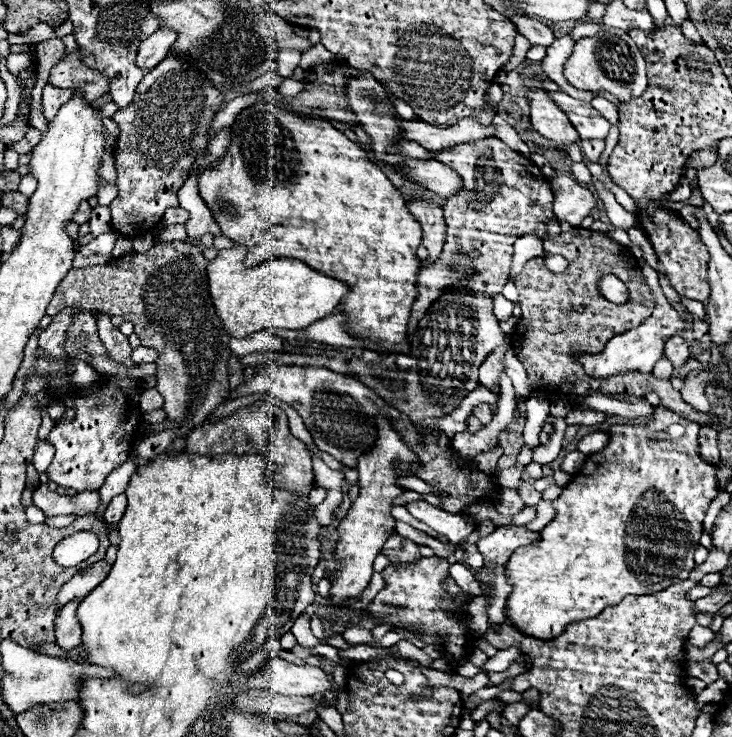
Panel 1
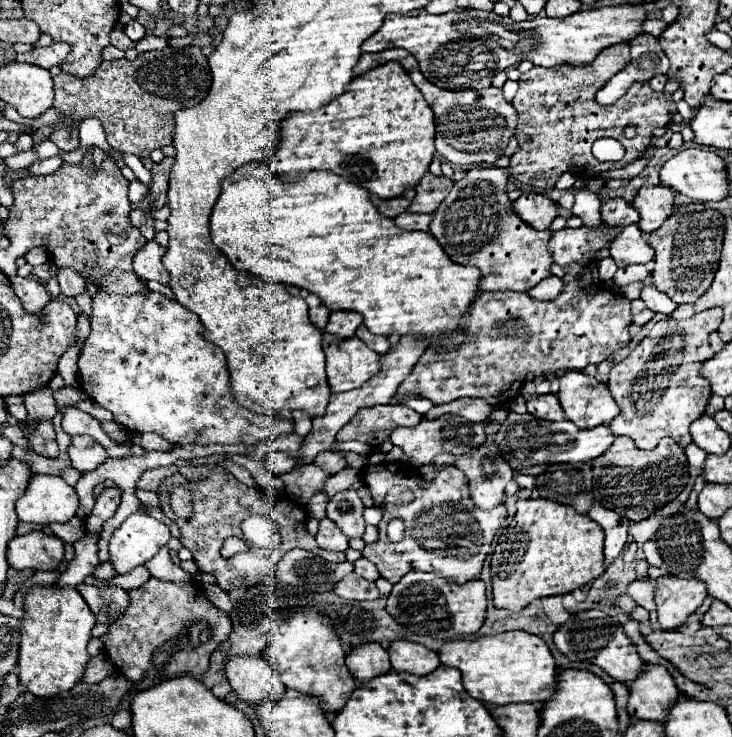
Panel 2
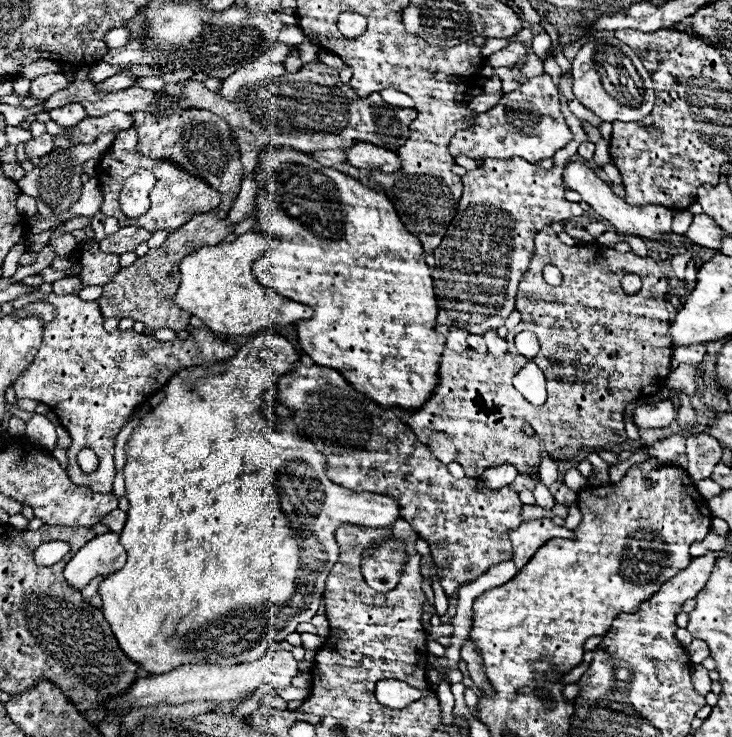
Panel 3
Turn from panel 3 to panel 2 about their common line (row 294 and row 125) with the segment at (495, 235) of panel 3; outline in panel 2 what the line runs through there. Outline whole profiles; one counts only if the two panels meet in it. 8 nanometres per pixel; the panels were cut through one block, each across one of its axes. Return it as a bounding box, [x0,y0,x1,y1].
[410,68,516,166]

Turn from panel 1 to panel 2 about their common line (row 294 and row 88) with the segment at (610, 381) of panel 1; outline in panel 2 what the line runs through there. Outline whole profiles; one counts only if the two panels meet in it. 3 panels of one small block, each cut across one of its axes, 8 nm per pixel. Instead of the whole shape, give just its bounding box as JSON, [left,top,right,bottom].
[510,44,670,188]

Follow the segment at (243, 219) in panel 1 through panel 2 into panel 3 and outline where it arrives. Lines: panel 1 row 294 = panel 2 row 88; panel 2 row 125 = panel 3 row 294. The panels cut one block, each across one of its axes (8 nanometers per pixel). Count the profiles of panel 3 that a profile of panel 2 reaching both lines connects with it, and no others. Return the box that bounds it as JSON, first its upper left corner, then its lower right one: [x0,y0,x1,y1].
[252,146,446,408]

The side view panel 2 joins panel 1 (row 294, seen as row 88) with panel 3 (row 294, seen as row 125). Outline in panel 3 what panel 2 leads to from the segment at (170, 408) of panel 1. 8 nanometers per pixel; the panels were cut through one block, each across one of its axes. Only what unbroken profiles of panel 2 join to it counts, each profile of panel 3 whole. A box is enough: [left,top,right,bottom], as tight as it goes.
[98,212,234,330]

